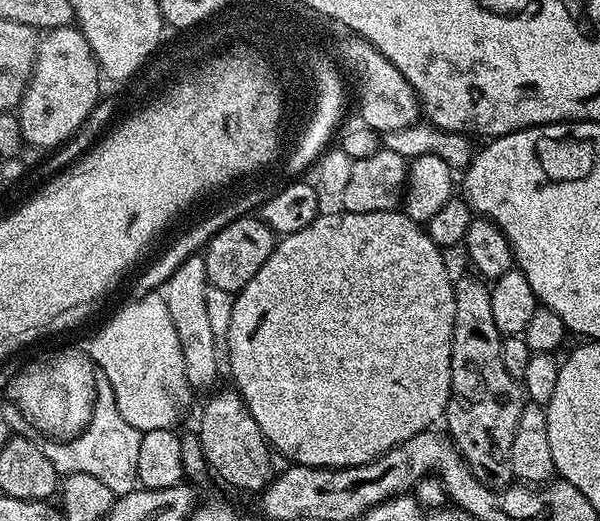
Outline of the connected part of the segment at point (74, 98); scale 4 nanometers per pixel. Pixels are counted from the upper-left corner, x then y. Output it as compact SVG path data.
M77 26L47 30L38 44L30 84L16 108L23 140L29 146L58 149L73 139L100 102L98 79L98 62Z

